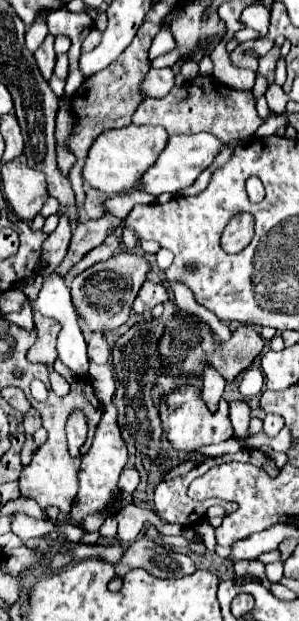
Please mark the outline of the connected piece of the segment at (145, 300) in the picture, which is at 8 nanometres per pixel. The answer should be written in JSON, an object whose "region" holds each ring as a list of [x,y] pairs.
{"region":[[[149,280],[143,282],[137,298],[135,298],[135,304],[133,304],[133,310],[135,312],[147,312],[147,310],[153,310],[155,304],[159,302],[165,302],[169,300],[167,296],[167,290],[163,284],[153,284]]]}

